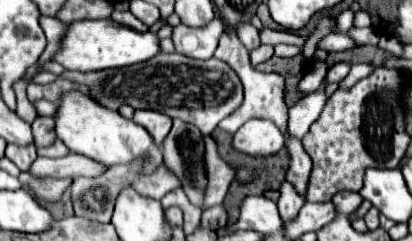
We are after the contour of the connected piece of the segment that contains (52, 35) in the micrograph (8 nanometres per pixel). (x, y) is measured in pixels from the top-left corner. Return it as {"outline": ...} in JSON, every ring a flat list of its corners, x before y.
{"outline":[[41,16,41,18,39,18,39,24,41,24,41,28,43,28,45,36,47,36,47,48,45,48,43,56,39,58,39,62,37,62,35,66,31,66,31,68,29,68,29,72,25,74,25,78,35,76,41,64,45,64,45,62,53,60,53,54,57,52,59,42,61,42,61,36,63,36,63,32,65,32,65,28,67,28,67,24,65,24,65,22,59,22,57,18,51,18,51,16]]}

